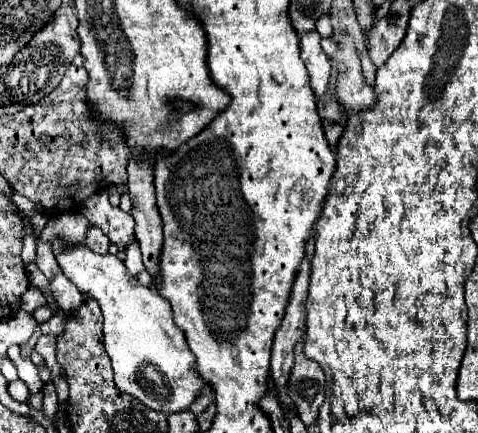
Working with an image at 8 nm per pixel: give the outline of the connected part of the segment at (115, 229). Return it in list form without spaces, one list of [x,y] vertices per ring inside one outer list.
[[[100,190],[94,196],[86,198],[82,202],[80,212],[90,220],[90,224],[98,226],[110,242],[114,242],[120,248],[128,248],[134,238],[134,218],[120,208],[112,206],[108,202],[108,192]]]

